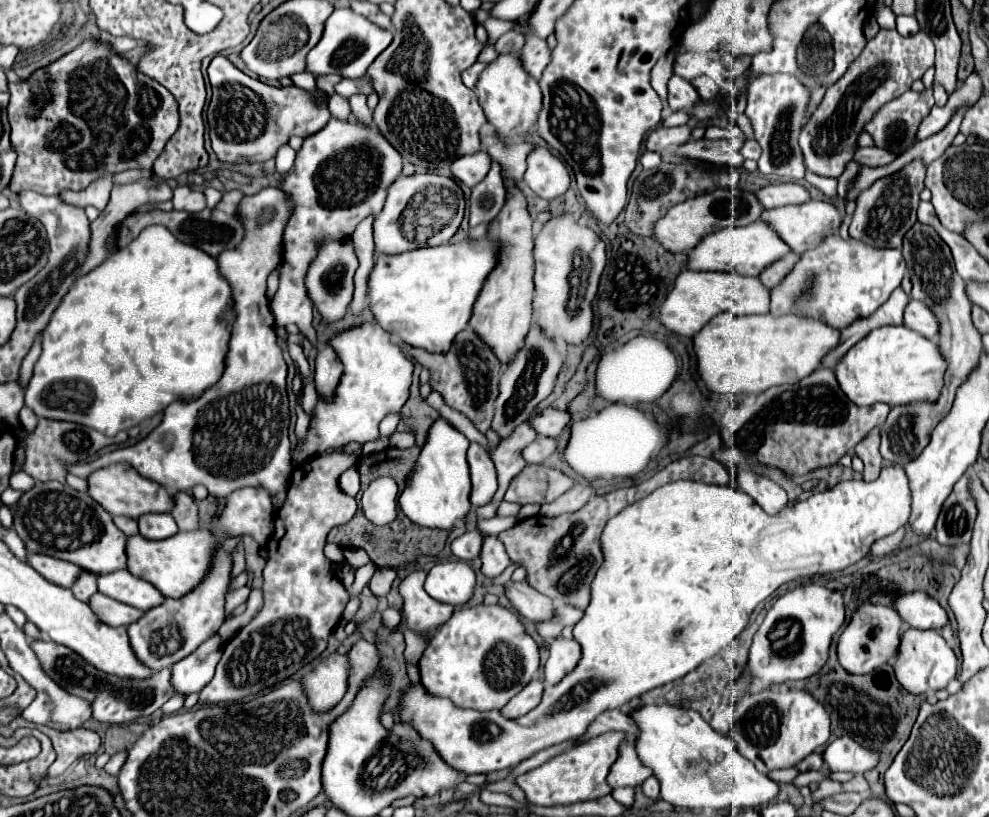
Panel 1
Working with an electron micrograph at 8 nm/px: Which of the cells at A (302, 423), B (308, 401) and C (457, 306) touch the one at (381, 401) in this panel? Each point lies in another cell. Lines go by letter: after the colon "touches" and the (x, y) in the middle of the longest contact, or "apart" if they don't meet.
A: touches (306, 433)
B: touches (314, 409)
C: touches (386, 331)

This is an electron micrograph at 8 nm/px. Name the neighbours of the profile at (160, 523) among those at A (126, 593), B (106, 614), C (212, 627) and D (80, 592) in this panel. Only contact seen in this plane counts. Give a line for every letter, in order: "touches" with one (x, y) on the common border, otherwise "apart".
A: apart
B: apart
C: apart
D: apart

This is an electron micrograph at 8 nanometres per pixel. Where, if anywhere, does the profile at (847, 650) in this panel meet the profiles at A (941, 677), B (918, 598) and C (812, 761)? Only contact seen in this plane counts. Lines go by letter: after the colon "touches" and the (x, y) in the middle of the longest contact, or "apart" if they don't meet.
A: touches (898, 645)
B: touches (899, 616)
C: apart

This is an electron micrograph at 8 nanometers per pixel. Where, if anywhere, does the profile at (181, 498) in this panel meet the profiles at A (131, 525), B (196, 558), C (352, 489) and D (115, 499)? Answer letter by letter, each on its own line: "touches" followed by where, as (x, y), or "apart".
A: apart
B: touches (189, 530)
C: apart
D: touches (173, 503)

